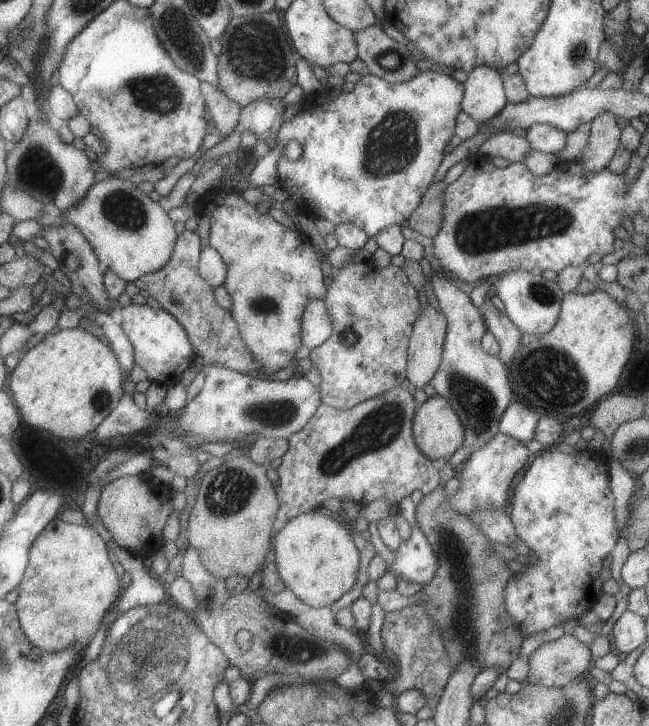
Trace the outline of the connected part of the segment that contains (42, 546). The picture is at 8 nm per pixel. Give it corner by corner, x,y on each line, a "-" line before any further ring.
59,517
52,519
36,537
29,550
28,566
18,586
19,599
15,602
20,626
36,648
53,653
75,645
79,651
86,650
96,636
104,615
122,593
121,577
110,561
108,550
106,542
89,524
75,525

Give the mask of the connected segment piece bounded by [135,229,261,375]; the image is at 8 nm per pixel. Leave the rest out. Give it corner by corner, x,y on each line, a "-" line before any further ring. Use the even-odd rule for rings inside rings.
189,230
177,236
170,260
153,273
135,280
140,290
149,292
184,327
188,340
195,348
198,360
206,365
220,365
244,374
256,375
261,371
255,356
243,343
239,326
231,311
222,308
215,299
214,289
202,278
199,271
199,258
202,246
198,233

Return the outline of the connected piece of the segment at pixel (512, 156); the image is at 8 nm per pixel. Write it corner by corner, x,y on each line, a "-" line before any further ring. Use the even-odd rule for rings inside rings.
506,129
500,131
494,136
489,137
480,146
480,152
491,160
499,156
506,158
511,163
523,162
526,153
532,150
526,137
518,136
512,133
512,130

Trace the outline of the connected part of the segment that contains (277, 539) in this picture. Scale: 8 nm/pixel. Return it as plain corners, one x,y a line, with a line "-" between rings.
311,510
292,517
273,536
274,543
271,545
279,575
287,588
308,606
317,609
330,607
342,595
353,590
360,556
350,526
332,519
320,510

